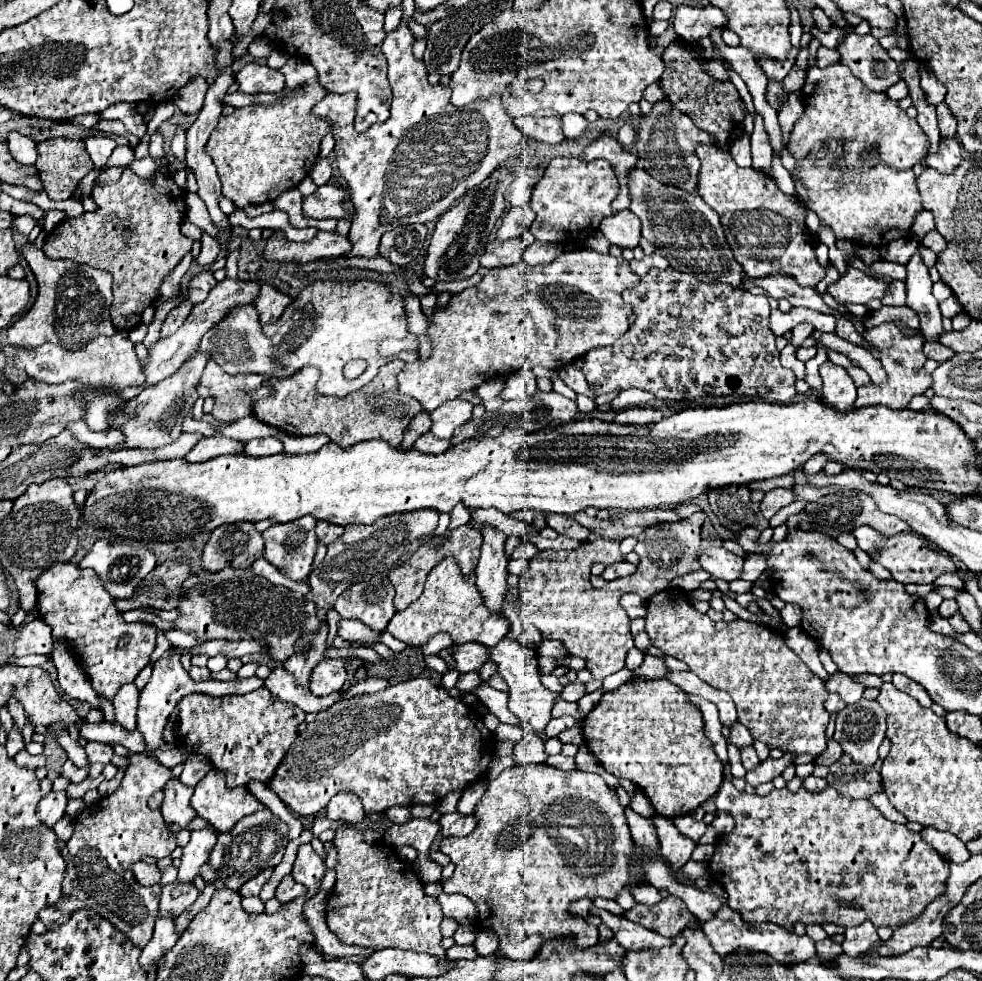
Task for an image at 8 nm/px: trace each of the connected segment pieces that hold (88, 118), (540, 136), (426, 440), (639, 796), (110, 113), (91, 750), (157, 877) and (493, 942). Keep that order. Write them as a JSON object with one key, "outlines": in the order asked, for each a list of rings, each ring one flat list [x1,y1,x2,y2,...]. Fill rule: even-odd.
{"outlines":[[[91,113,91,115,77,115,77,117,67,119,67,123,73,123,73,125,83,125,83,127,87,127,87,129,91,129,97,121,99,121,97,113]],[[539,111,539,115,523,115,515,119,515,125,535,141,561,143,565,139,561,129,561,115,557,111]],[[425,433,413,443,413,447,421,453,435,453,437,455,437,453,443,453,445,449,449,449,451,441,449,439,439,439,433,433]],[[637,789,637,793,631,797,629,807,631,807,637,815,641,815,641,817,651,817,651,815,655,815,655,813,653,813,653,805,649,805,649,799,647,799,639,789]],[[119,103,119,105,109,105,109,109,99,113,101,119,119,119,135,137,143,137,147,131,147,125,139,111,135,109,133,103]],[[87,741,85,743,85,753,87,753,87,759,91,763,109,763,111,757,113,757,113,747,111,745,105,745,105,743,95,743,95,741]],[[137,861,135,865,131,865,133,877,137,879,137,883,141,885,157,885,161,881,161,871,157,869,157,865,153,863,145,863,145,861]],[[481,929,473,945,477,955,493,955,493,951,497,951,499,947,499,937,491,929]]]}

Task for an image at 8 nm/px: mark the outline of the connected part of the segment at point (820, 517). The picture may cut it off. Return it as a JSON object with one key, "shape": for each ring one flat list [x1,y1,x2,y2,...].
{"shape":[[865,493,827,495,827,497,823,497,823,499,817,501,817,503,809,503,809,505,803,509,803,513,793,515,793,517,789,517,789,521,787,521,789,531,793,531,793,529,819,531,819,533,825,533,825,535,829,535,829,537,837,537,837,535,841,535,841,533,851,533,855,527,861,527,861,525,871,525,873,529,877,529,877,531,879,531,881,535,885,535,885,537,897,535,897,533,909,529,909,527,905,525,905,521,901,521,899,517,883,513,883,511,875,505,875,501,871,501,871,497,865,495]]}

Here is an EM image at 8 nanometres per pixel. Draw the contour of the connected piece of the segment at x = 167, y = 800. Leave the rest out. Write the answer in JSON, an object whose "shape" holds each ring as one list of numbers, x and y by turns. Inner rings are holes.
{"shape":[[171,777,169,783,165,783,163,793,165,793,165,797,161,803,161,813,163,813,165,821,177,823,183,829,187,829,187,825,195,819,195,811,189,805,193,789,189,789,187,785,181,785,181,781,177,777]]}

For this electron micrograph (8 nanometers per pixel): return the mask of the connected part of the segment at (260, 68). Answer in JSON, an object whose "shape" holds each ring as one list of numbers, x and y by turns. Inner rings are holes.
{"shape":[[259,63,245,65,235,79,239,83,239,91,243,93,281,93,285,89,285,77,279,71]]}

